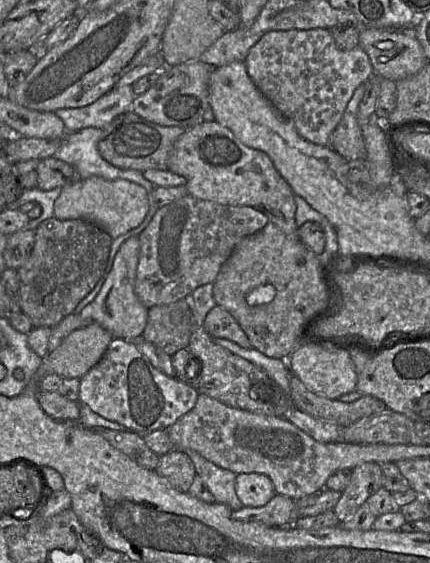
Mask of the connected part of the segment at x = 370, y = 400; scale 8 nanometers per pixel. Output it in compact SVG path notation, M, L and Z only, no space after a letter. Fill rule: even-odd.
M295 376L290 378L289 396L293 406L314 418L349 427L358 420L385 411L386 405L379 399L363 395L352 403L320 397L309 391Z

